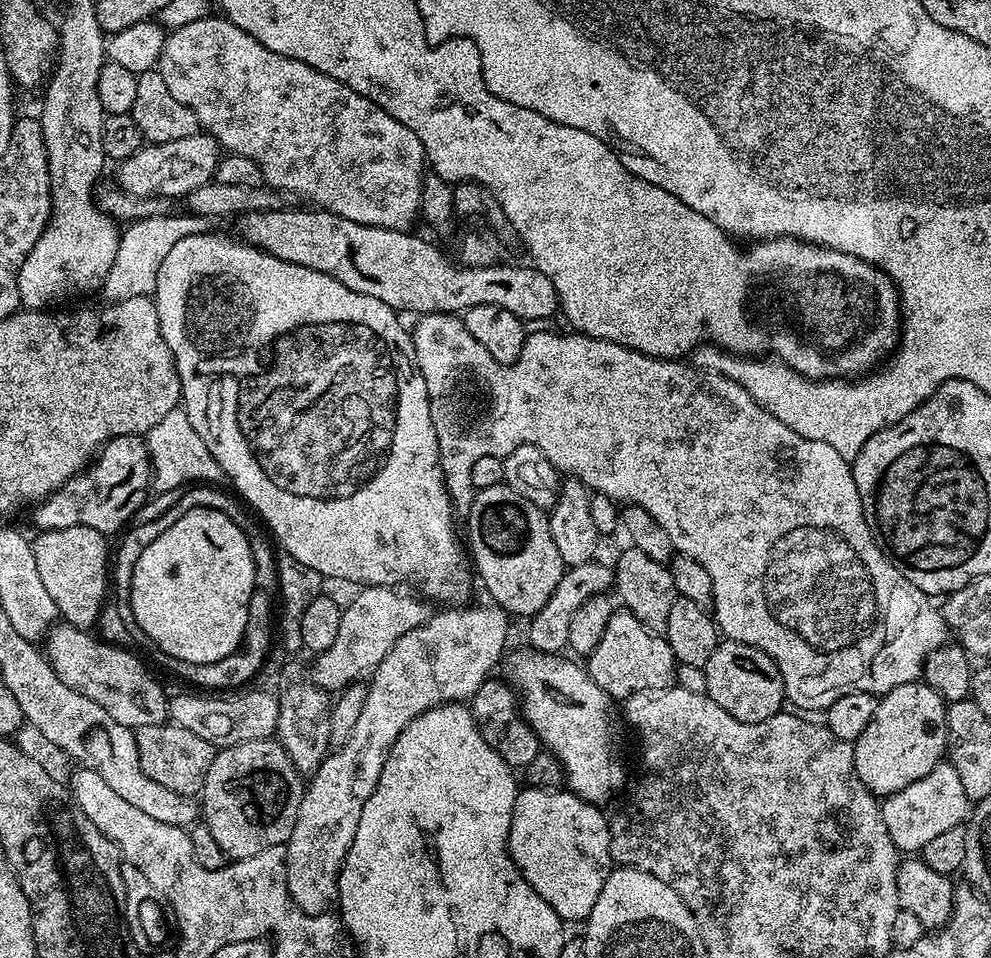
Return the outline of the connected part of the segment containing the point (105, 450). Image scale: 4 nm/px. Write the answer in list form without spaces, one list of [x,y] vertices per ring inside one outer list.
[[[115,436],[100,449],[95,461],[84,471],[35,505],[33,512],[36,513],[32,520],[37,524],[37,529],[45,532],[66,530],[66,526],[90,526],[105,534],[119,533],[143,506],[151,483],[152,463],[145,437]]]

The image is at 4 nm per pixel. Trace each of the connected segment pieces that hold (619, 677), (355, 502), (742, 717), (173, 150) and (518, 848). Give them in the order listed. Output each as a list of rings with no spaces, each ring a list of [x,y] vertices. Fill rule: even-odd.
[[[626,610],[613,611],[610,623],[602,633],[598,650],[586,657],[590,678],[606,690],[606,694],[623,702],[638,690],[662,690],[673,687],[676,679],[676,656],[670,650],[667,640],[659,632],[651,632],[634,614]]]
[[[216,235],[188,236],[175,243],[173,250],[170,251],[170,254],[166,255],[166,260],[162,262],[161,269],[158,270],[154,299],[156,309],[158,310],[158,322],[162,326],[162,338],[166,338],[166,346],[170,346],[170,354],[174,358],[176,369],[178,370],[183,410],[190,418],[190,422],[194,422],[194,430],[198,430],[198,434],[202,434],[202,442],[206,442],[206,446],[210,446],[210,454],[214,454],[221,473],[225,477],[229,476],[232,479],[233,486],[237,488],[235,491],[242,497],[243,503],[267,525],[270,532],[270,527],[272,527],[273,533],[271,532],[271,535],[273,537],[276,535],[280,539],[279,547],[285,552],[294,554],[294,558],[298,558],[298,562],[302,562],[302,566],[310,566],[314,570],[318,570],[321,576],[325,578],[333,576],[337,581],[342,578],[348,578],[363,586],[372,585],[374,587],[391,588],[393,586],[404,586],[402,585],[404,583],[416,584],[417,589],[415,588],[415,591],[429,601],[448,600],[444,602],[452,606],[467,605],[469,603],[468,595],[472,592],[472,580],[474,584],[474,572],[470,567],[470,560],[466,555],[466,548],[462,543],[461,537],[460,540],[456,537],[455,518],[457,519],[457,517],[454,515],[452,500],[448,497],[448,490],[444,485],[444,471],[440,469],[438,463],[434,426],[428,418],[426,382],[422,378],[422,370],[416,361],[416,351],[412,345],[409,329],[407,327],[404,329],[400,325],[401,317],[390,306],[386,306],[386,302],[378,302],[378,298],[370,298],[366,294],[358,294],[354,290],[342,286],[342,282],[338,282],[318,270],[310,270],[306,266],[298,266],[285,260],[279,260],[271,256],[269,252],[262,252],[259,248],[254,248],[251,244],[245,244],[239,239],[236,239],[236,241],[231,240],[228,236]]]
[[[727,638],[721,639],[714,654],[710,654],[710,662],[704,664],[706,674],[706,694],[730,718],[738,718],[738,722],[766,722],[766,718],[775,716],[785,707],[786,697],[784,683],[778,666],[762,650],[754,646],[746,646],[746,642],[738,642]]]
[[[203,131],[196,132],[190,138],[178,138],[178,142],[145,143],[136,153],[119,161],[117,168],[120,169],[114,180],[119,188],[131,196],[155,196],[175,202],[214,180],[221,155],[222,149],[216,139]]]
[[[531,786],[517,791],[516,801],[512,807],[512,821],[508,835],[508,852],[516,869],[526,878],[526,882],[555,910],[560,919],[587,921],[594,902],[598,902],[598,894],[602,894],[602,886],[606,882],[613,867],[610,854],[610,820],[603,816],[597,805],[586,802],[570,790],[554,788],[533,788]]]

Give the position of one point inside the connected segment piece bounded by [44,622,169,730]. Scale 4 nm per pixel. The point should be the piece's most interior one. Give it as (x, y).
(118, 681)

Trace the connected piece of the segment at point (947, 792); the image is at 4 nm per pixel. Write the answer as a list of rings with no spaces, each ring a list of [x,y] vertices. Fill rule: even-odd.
[[[941,762],[934,766],[934,770],[930,770],[930,774],[926,774],[926,778],[918,778],[918,782],[910,782],[906,790],[898,790],[893,796],[883,797],[880,813],[896,845],[923,846],[937,834],[942,834],[942,830],[964,824],[970,815],[970,801],[958,779],[958,770],[954,770],[951,762]]]

